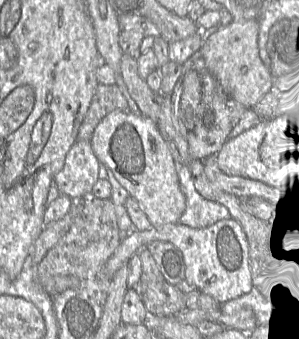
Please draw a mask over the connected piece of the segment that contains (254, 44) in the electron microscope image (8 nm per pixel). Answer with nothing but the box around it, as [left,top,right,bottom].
[199,20,273,108]

